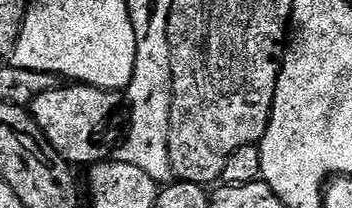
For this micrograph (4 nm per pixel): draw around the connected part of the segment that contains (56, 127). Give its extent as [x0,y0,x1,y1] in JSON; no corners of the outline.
[30,84,122,168]

